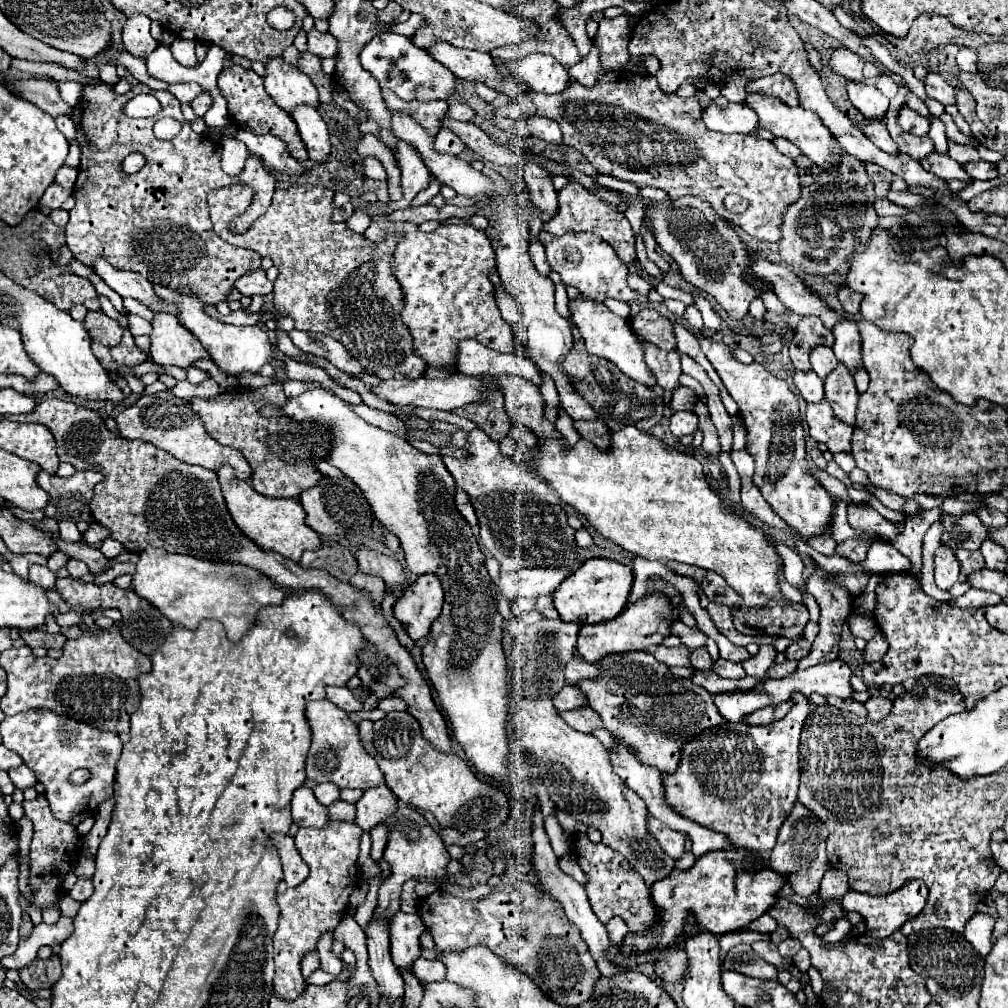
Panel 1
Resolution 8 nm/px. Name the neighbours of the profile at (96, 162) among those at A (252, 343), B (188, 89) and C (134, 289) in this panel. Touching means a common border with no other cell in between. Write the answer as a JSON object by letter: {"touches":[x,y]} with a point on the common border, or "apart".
{"A":{"touches":[196,296]},"B":{"touches":[174,96]},"C":{"touches":[121,269]}}

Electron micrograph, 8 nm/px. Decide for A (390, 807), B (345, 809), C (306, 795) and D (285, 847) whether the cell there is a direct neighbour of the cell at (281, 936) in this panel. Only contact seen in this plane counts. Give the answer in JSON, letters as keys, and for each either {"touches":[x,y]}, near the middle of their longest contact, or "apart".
{"A":{"touches":[358,826]},"B":{"touches":[343,820]},"C":{"touches":[316,827]},"D":{"touches":[303,861]}}

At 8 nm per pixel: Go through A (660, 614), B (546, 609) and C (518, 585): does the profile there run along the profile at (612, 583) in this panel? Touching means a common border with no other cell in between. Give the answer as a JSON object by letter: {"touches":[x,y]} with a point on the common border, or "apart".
{"A":{"touches":[606,620]},"B":{"touches":[554,607]},"C":{"touches":[561,582]}}

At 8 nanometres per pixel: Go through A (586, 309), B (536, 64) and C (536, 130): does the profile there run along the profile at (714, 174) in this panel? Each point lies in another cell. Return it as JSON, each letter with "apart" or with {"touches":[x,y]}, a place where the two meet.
{"A":"apart","B":{"touches":[552,93]},"C":{"touches":[555,121]}}

